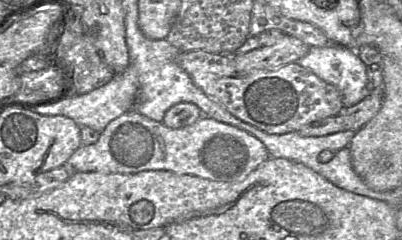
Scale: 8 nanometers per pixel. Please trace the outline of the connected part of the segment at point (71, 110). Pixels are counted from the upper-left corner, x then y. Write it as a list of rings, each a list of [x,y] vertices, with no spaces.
[[[130,63],[125,71],[115,74],[110,82],[98,89],[81,95],[72,95],[69,98],[55,98],[31,110],[45,116],[66,116],[71,118],[80,127],[90,127],[101,133],[111,121],[127,111],[134,110],[134,99],[138,87],[137,71]]]

